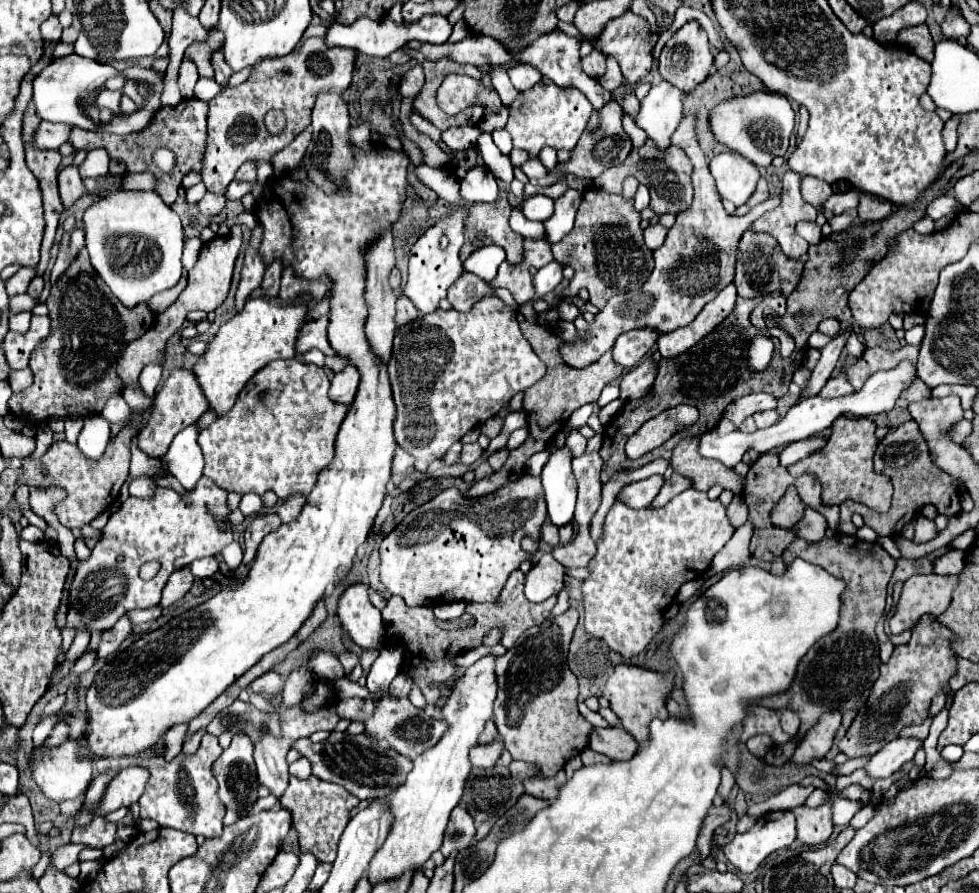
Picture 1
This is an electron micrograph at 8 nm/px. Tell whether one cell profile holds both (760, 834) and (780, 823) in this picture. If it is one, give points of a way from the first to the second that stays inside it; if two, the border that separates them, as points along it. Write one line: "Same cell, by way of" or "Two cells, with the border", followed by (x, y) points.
Same cell, by way of (770, 834)

